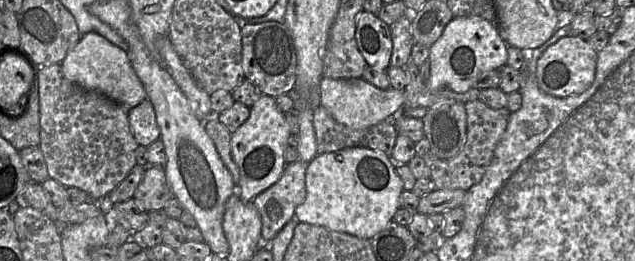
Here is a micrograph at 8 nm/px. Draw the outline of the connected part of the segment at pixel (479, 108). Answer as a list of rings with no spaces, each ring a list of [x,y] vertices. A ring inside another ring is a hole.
[[[476,99],[465,103],[467,130],[464,145],[453,158],[437,158],[426,137],[415,144],[416,155],[420,156],[430,169],[430,180],[436,190],[461,189],[468,191],[483,177],[494,155],[494,151],[508,125],[511,112],[507,108],[493,109]]]

